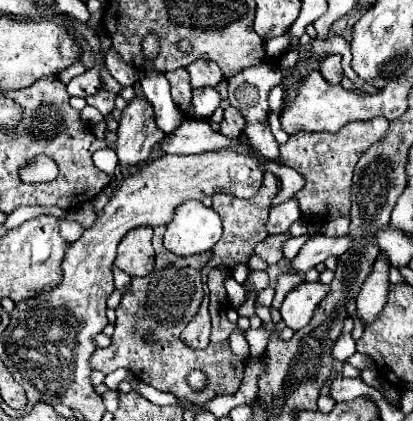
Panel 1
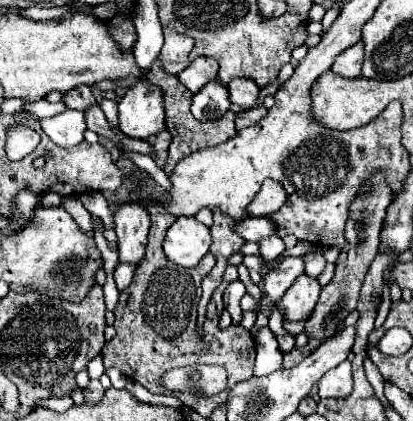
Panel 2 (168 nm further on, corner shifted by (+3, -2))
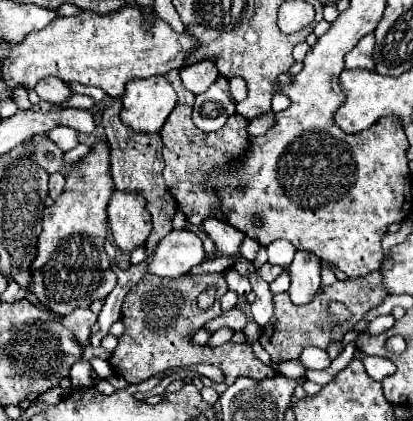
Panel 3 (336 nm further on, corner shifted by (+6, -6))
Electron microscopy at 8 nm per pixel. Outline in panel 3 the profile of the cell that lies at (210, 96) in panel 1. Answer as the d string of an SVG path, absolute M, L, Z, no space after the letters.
M220 76L206 92L196 96L192 120L202 132L216 132L234 112L236 104L230 96L228 78Z

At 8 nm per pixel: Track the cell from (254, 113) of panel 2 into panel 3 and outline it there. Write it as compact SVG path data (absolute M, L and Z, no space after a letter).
M268 112L250 120L248 130L250 130L250 136L254 138L254 136L264 136L272 126L274 126L274 112Z

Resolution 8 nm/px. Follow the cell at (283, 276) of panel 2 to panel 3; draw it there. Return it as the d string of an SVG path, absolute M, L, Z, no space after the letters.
M258 272L250 274L250 282L252 282L252 290L256 292L256 300L252 304L252 318L260 328L264 328L272 318L272 310L274 310L272 292L268 290L268 282L264 282Z

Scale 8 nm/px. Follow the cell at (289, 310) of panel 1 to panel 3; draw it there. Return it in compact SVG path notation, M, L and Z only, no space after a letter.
M296 252L292 264L288 266L292 284L290 284L290 300L292 304L308 304L312 302L314 294L320 288L320 270L322 270L322 262L316 254L310 252Z

